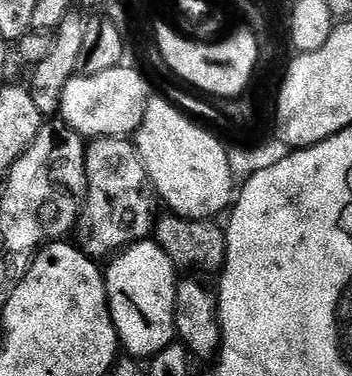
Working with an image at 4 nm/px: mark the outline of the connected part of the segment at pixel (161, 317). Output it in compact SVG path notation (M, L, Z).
M156 240L136 241L122 249L104 266L103 272L120 348L124 352L126 349L130 358L151 359L174 344L173 312L179 273L169 256L157 246Z

